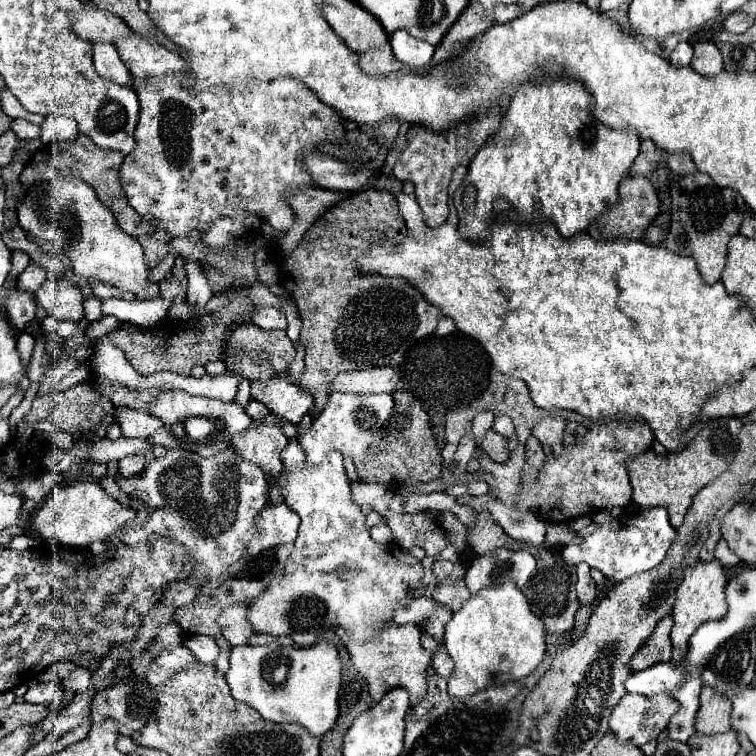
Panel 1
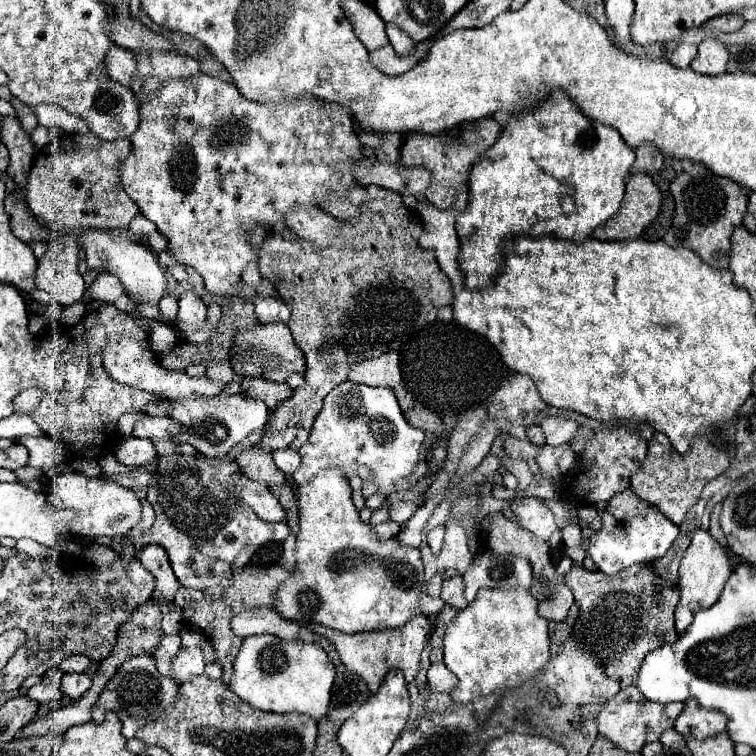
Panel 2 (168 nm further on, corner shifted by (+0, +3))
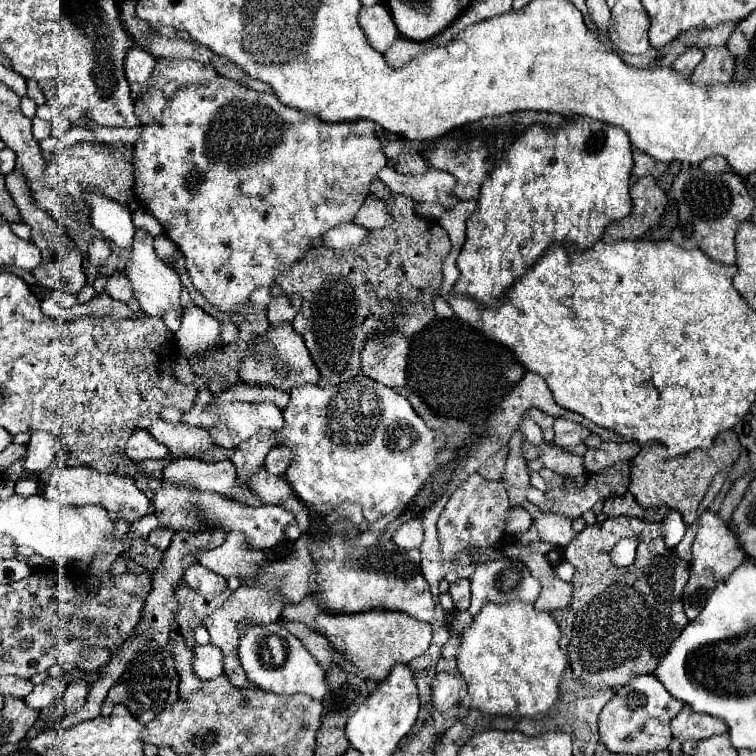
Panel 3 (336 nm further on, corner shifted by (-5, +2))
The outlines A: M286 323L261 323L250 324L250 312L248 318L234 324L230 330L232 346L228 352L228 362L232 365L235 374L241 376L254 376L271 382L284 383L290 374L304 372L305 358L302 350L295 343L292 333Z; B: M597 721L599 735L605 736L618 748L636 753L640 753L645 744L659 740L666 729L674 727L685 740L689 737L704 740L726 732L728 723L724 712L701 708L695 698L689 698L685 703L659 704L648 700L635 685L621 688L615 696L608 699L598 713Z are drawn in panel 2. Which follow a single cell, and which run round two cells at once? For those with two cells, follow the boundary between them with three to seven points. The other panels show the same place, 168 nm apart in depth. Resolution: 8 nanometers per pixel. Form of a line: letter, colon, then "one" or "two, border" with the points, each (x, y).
A: one
B: two, border (685, 703), (681, 712), (675, 718), (673, 726)

